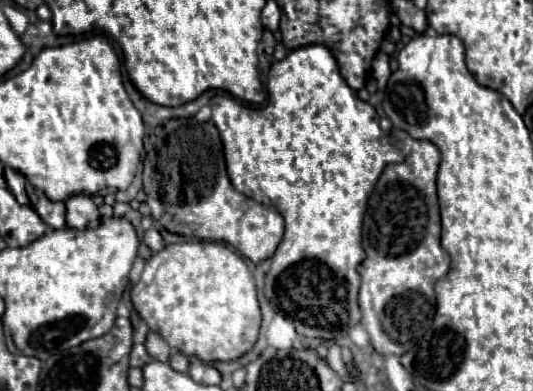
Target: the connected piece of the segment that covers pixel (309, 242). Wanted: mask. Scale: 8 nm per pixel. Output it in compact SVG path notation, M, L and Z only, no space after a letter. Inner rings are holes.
M303 46L301 50L291 50L289 56L281 62L273 62L271 70L269 70L269 82L267 82L267 90L269 90L269 104L263 110L255 110L251 106L245 106L241 101L231 98L227 94L217 94L211 98L211 108L213 108L213 122L221 134L223 140L223 152L225 152L225 162L227 162L227 174L231 184L235 186L237 192L245 194L247 198L253 198L273 210L277 210L283 220L285 220L285 236L281 240L281 244L277 246L273 258L271 258L271 268L265 274L265 298L269 302L269 306L277 312L287 316L289 320L293 320L295 328L299 334L307 336L307 338L319 338L319 340L335 340L341 336L347 336L345 332L349 328L353 328L355 324L359 324L361 320L361 310L357 306L357 292L359 292L359 274L357 274L357 264L365 258L365 250L361 246L361 226L363 226L363 214L367 208L367 198L379 178L379 174L383 172L383 168L391 162L401 162L403 154L389 144L387 136L383 134L381 126L379 126L379 118L375 108L369 102L363 102L349 86L347 82L341 78L339 70L337 70L337 62L333 58L333 54L329 54L329 50L325 50L325 46Z

